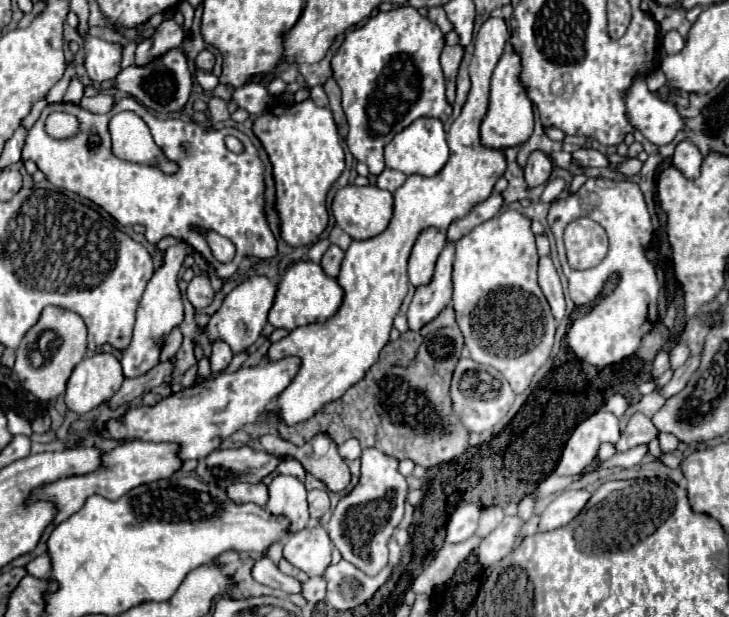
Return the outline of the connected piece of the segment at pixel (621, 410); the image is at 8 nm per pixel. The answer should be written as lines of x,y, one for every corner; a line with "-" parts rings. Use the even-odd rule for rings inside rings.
612,395
608,399
608,403
604,405
604,409
610,411
610,413
614,413
616,417
622,417
626,413
626,409
628,409
628,401
626,401
624,395

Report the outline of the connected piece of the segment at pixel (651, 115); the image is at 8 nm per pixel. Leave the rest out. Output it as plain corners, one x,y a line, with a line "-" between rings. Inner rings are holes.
640,75
638,83
632,83
626,93
626,113
632,127
654,145
670,143
684,127
676,107
648,91
644,75

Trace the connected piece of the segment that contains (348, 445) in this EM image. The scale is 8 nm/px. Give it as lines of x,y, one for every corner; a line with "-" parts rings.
348,439
346,443
342,443
342,445
338,447
338,453
340,453
340,457
344,457
344,459
358,459
360,453
362,453
362,447
360,447
360,443
358,443
356,439

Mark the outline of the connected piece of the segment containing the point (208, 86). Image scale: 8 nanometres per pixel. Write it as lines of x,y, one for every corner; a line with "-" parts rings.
196,68
196,79
207,92
212,91
219,84
218,77
216,77
212,72
204,72
199,68

